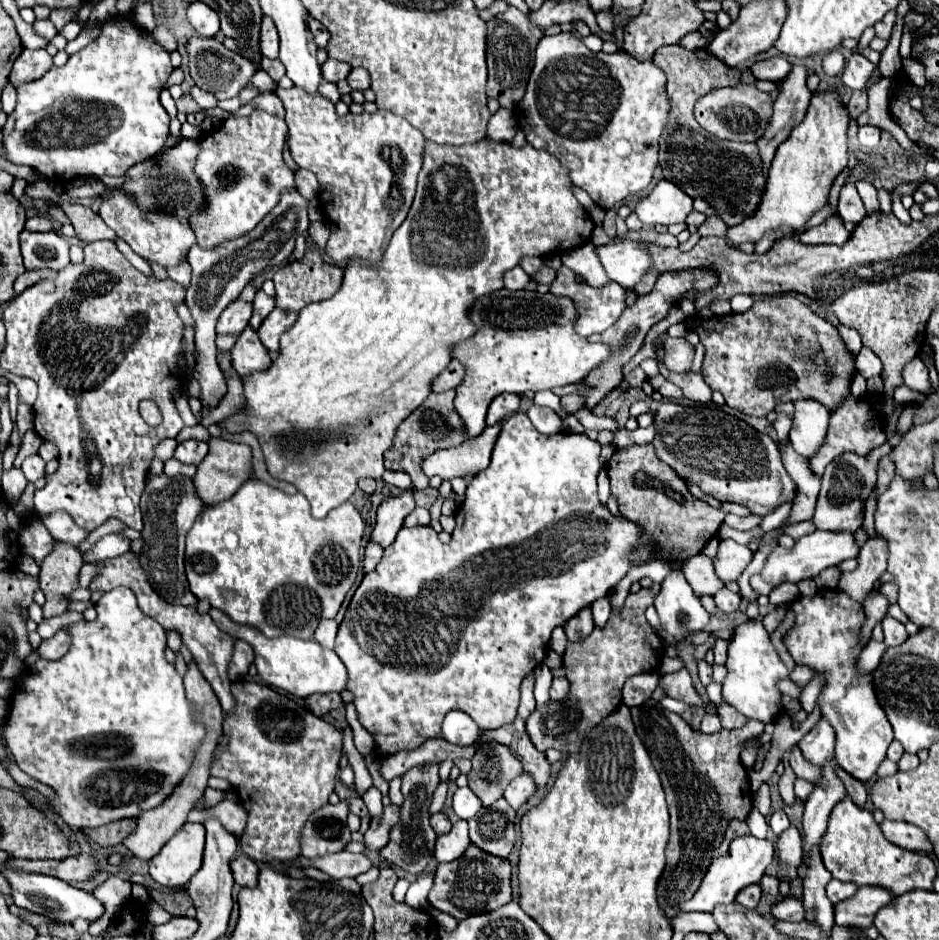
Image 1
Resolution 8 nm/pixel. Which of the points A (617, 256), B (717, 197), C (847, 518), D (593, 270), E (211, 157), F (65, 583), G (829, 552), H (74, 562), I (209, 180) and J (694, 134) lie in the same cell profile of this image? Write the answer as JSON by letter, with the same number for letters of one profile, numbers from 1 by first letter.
{"A":1,"B":2,"C":3,"D":4,"E":5,"F":6,"G":7,"H":6,"I":5,"J":2}

